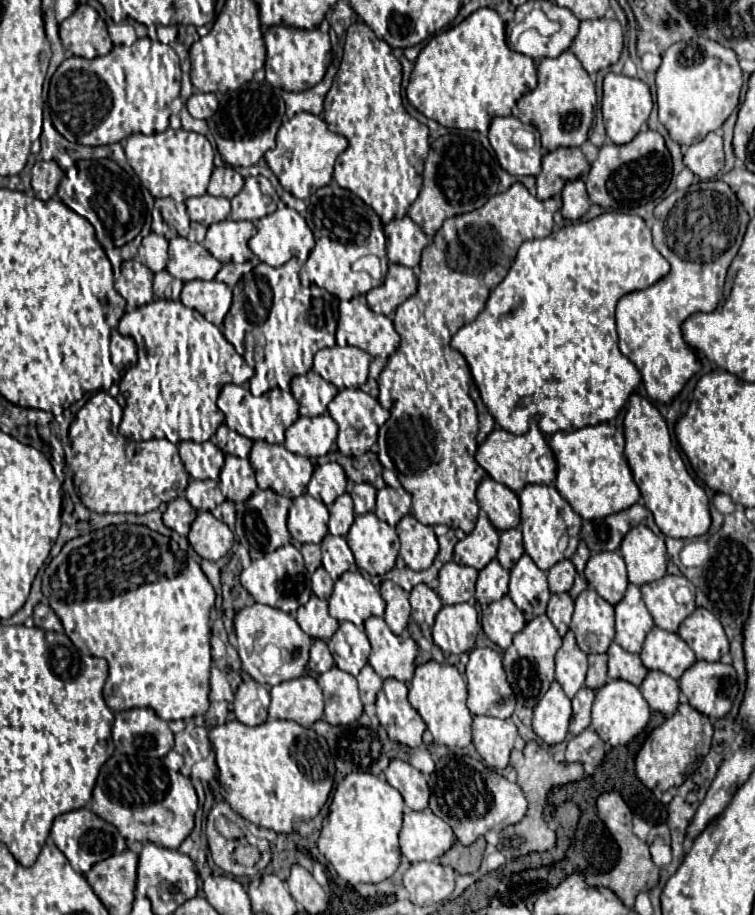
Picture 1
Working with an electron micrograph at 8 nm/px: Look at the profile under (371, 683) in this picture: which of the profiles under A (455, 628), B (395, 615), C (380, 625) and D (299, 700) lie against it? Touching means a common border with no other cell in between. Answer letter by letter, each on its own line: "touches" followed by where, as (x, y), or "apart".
A: apart
B: apart
C: touches (376, 672)
D: apart

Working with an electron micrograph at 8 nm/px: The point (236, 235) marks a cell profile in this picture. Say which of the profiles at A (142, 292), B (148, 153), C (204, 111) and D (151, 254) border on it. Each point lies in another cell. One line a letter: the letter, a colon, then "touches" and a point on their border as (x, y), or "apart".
A: apart
B: apart
C: apart
D: apart

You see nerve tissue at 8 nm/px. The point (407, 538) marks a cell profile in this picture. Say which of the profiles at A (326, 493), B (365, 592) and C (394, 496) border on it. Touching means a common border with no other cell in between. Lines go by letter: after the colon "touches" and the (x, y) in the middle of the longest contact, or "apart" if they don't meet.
A: apart
B: apart
C: touches (401, 518)

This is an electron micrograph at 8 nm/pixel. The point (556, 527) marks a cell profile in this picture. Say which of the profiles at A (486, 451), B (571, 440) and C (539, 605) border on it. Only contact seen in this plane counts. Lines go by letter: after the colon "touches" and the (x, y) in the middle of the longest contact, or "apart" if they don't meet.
A: touches (534, 483)
B: touches (567, 502)
C: touches (534, 562)

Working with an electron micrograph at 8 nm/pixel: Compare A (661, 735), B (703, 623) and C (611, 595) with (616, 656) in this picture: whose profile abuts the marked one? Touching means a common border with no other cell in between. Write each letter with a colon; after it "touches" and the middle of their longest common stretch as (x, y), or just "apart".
A: apart
B: apart
C: apart

